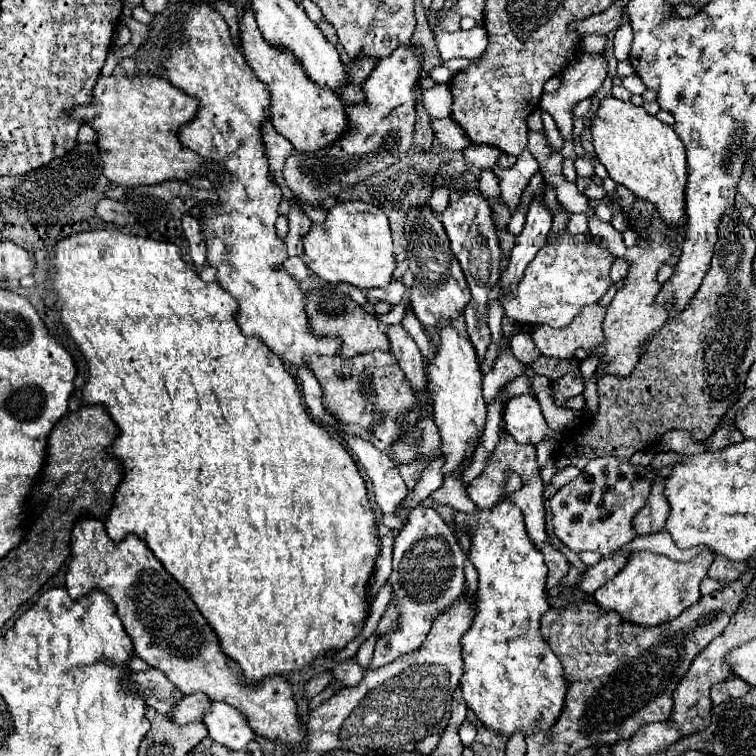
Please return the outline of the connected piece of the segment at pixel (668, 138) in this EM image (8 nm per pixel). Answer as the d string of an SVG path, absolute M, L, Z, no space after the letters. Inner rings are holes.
M614 97L600 103L590 131L596 157L606 167L610 179L628 187L636 197L650 201L668 227L682 229L686 225L686 149L676 131L644 107Z

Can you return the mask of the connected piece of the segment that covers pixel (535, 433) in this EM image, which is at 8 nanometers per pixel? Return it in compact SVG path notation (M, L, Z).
M528 393L516 395L504 405L504 429L516 443L528 445L536 445L554 435L540 411L538 399Z

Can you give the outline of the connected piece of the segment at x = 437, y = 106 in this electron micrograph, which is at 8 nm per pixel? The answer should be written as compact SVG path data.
M436 85L422 93L424 109L432 119L450 117L452 113L452 91L448 85Z

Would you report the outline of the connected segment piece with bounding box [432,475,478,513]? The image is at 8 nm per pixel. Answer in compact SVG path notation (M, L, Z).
M446 475L446 477L444 477L442 487L438 487L438 489L432 493L432 499L434 499L436 503L450 505L450 507L454 507L456 511L464 511L464 513L474 513L474 511L478 511L478 507L476 507L476 505L468 499L468 495L466 495L464 481L462 481L462 479L454 479L452 475Z

